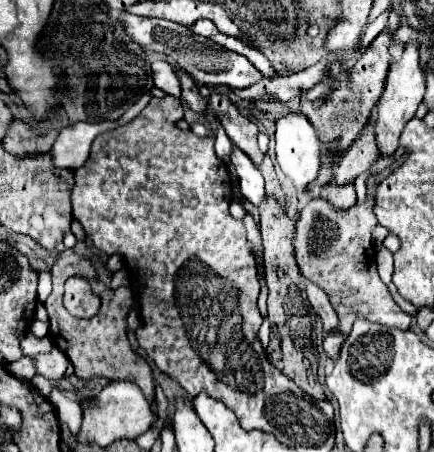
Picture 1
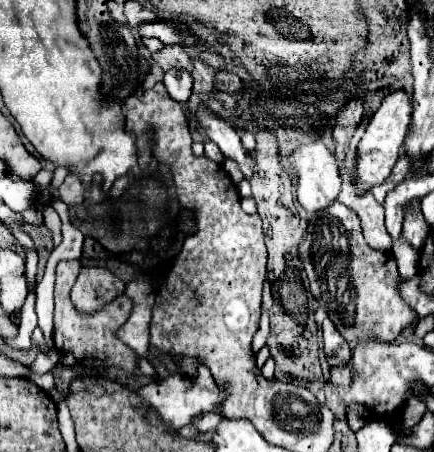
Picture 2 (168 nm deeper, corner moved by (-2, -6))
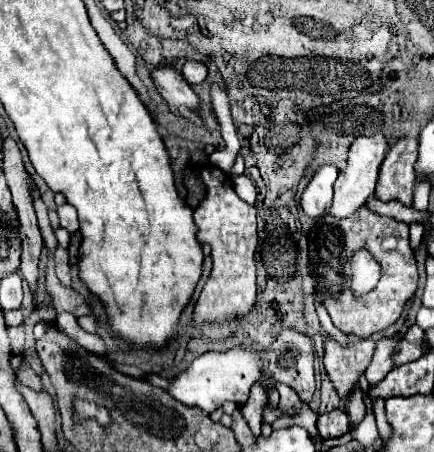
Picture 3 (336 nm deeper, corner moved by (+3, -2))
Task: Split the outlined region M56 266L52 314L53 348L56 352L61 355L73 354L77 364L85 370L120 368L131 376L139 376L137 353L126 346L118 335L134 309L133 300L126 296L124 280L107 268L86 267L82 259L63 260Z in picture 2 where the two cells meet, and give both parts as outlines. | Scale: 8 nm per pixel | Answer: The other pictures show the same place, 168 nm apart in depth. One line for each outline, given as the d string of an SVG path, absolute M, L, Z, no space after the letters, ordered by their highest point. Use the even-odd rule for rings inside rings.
M82 259L79 260L63 260L56 265L56 281L54 287L54 312L52 314L53 327L53 343L56 352L61 355L73 354L77 364L85 370L108 370L108 368L120 368L127 374L137 377L140 369L138 364L138 356L135 350L126 346L119 339L118 332L125 325L134 309L134 303L126 293L117 296L110 304L105 305L101 311L95 314L85 315L78 313L70 301L70 287L74 285L79 273L83 267Z
M83 267L70 287L70 301L78 313L90 315L103 310L125 293L126 283L104 267Z

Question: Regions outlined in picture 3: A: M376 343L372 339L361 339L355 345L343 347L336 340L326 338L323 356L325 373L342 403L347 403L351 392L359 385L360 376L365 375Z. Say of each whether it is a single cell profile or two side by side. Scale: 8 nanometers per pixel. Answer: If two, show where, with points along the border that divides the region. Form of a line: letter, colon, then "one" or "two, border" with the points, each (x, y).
A: one

